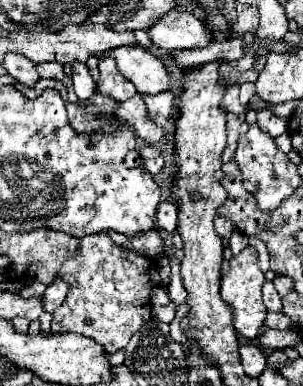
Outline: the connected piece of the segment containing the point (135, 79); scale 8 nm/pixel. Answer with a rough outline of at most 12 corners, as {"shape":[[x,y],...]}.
{"shape":[[117,47],[119,71],[143,95],[171,87],[163,61],[141,47]]}

